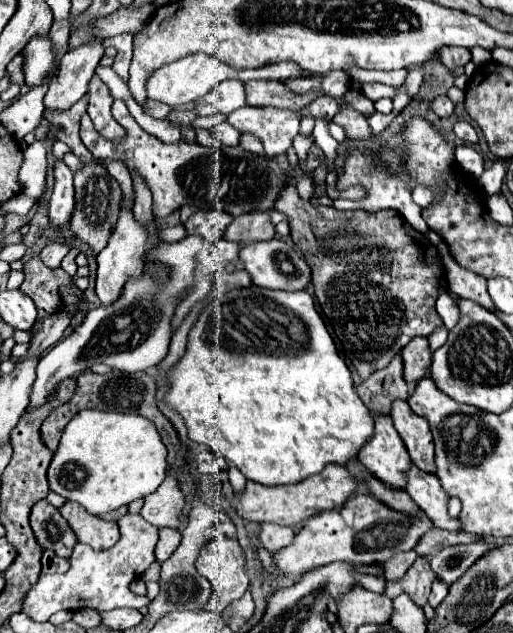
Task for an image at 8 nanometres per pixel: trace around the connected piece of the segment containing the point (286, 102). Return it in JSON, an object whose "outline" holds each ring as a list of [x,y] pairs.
{"outline":[[[250,80],[246,82],[246,104],[248,106],[276,106],[276,108],[290,108],[300,110],[318,98],[320,92],[312,92],[306,96],[290,92],[282,82],[276,80]]]}

